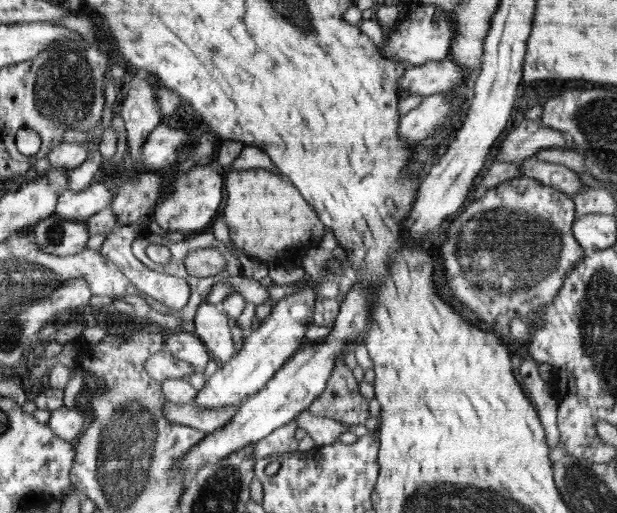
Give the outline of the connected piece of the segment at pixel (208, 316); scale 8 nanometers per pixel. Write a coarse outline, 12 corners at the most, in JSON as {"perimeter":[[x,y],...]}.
{"perimeter":[[208,301],[194,315],[193,333],[210,359],[230,362],[236,353],[222,308]]}

